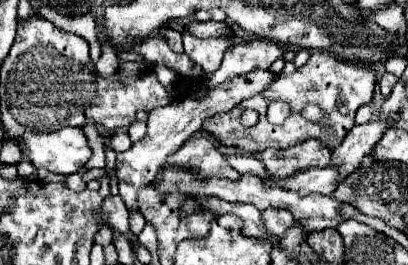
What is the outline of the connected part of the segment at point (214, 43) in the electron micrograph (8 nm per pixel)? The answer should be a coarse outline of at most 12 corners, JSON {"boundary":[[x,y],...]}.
{"boundary":[[183,32],[185,54],[203,70],[221,66],[221,38]]}

